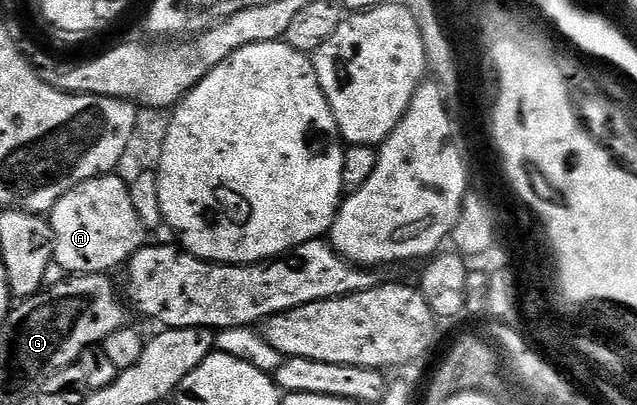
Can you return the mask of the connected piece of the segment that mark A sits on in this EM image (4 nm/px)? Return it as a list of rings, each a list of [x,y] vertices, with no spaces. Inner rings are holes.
[[[119,174],[98,175],[69,186],[63,197],[52,206],[50,222],[52,225],[52,257],[68,275],[99,275],[112,273],[115,267],[123,268],[135,251],[145,246],[146,228],[130,201],[129,184],[119,179]]]

